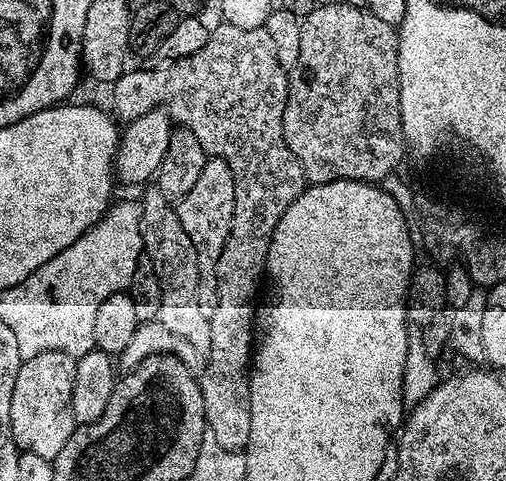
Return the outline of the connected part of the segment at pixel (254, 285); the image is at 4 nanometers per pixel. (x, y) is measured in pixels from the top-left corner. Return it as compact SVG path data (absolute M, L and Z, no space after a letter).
M223 21L217 23L217 25L218 26L216 28L213 27L210 30L210 36L205 42L203 49L190 53L186 57L169 59L160 65L150 67L146 70L121 74L118 78L118 81L113 83L112 86L112 90L114 90L115 110L113 110L113 113L117 115L117 117L121 119L123 123L129 124L132 120L136 120L140 116L144 116L146 112L159 109L160 107L167 108L171 119L177 125L190 130L209 157L224 160L232 171L234 182L233 192L236 194L236 205L233 208L233 226L230 229L229 238L225 242L224 251L222 251L220 254L220 260L217 261L217 268L215 270L215 282L217 284L217 308L214 310L213 316L210 318L210 348L206 360L206 370L203 375L199 377L199 382L201 384L201 395L204 396L205 418L208 432L213 436L213 438L216 440L216 444L219 444L220 448L241 453L242 451L245 451L248 437L251 435L252 416L249 372L252 368L251 364L254 351L254 341L256 338L256 315L258 312L258 307L256 308L256 298L258 296L258 286L260 284L259 279L263 279L268 248L271 247L272 232L275 231L275 226L279 223L280 216L282 216L284 212L287 211L287 208L290 207L291 204L294 203L299 197L299 195L302 194L308 183L303 174L303 168L300 167L299 160L296 159L296 156L293 155L292 150L288 148L287 141L284 140L283 116L284 106L287 104L287 96L289 94L289 73L283 68L277 59L276 48L273 47L273 41L271 38L269 38L266 28L238 28L235 25L228 24L227 22Z

